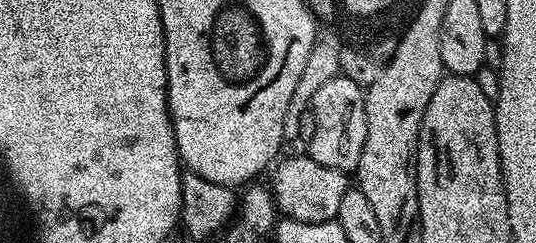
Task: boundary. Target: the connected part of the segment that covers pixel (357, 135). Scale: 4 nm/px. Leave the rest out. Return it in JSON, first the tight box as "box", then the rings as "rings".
{"box":[306,75,367,174],"rings":[[[342,75],[329,79],[322,87],[317,87],[309,97],[309,113],[315,116],[315,130],[310,130],[306,142],[306,152],[321,167],[333,167],[337,171],[350,174],[359,166],[361,147],[365,147],[367,120],[365,119],[365,89]]]}

